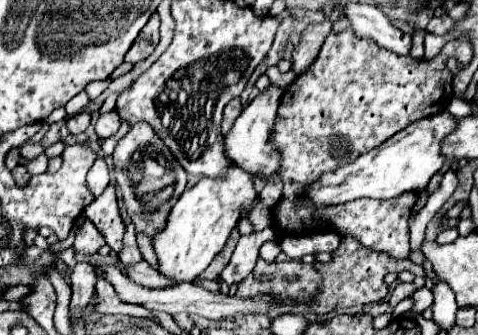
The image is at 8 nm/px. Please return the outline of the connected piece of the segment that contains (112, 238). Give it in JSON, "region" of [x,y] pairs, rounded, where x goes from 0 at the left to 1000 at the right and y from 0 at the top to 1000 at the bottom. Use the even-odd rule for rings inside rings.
{"region":[[[226,552],[213,582],[205,582],[180,624],[176,642],[209,684],[209,696],[222,707],[222,725],[234,737],[234,749],[247,755],[255,737],[255,701],[259,701],[259,660],[247,630],[247,594],[238,552]]]}

